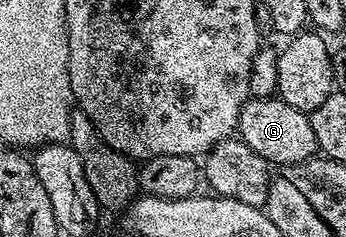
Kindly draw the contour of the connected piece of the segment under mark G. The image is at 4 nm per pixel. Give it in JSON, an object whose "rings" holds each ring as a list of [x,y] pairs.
{"rings":[[[278,96],[249,97],[240,110],[238,136],[247,146],[254,148],[258,156],[262,156],[276,168],[298,164],[313,157],[318,150],[314,128],[310,124],[308,114],[298,108],[290,108],[290,104],[286,104]]]}

